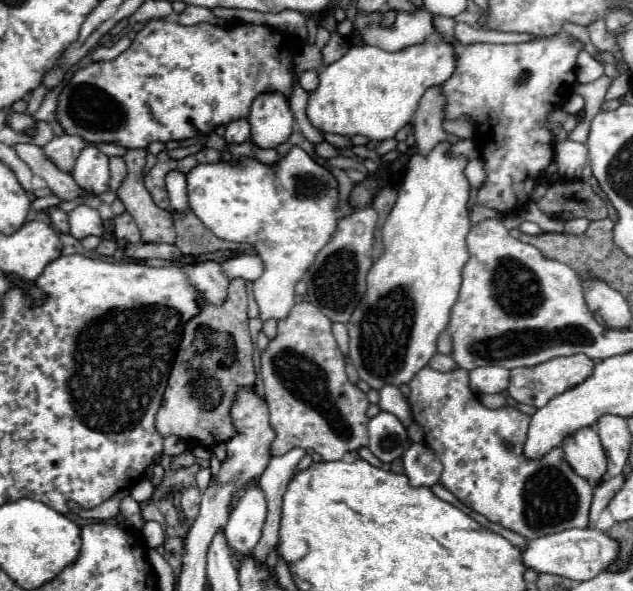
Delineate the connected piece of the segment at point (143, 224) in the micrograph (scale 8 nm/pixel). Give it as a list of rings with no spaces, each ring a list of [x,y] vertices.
[[[130,149],[124,155],[124,161],[128,165],[128,175],[122,181],[120,189],[118,189],[118,197],[124,203],[126,211],[134,217],[140,233],[142,233],[142,241],[144,243],[174,243],[176,241],[176,233],[174,233],[174,223],[172,223],[172,213],[164,211],[160,207],[156,207],[156,203],[152,201],[148,189],[144,187],[144,163],[146,163],[146,151],[144,149]]]

